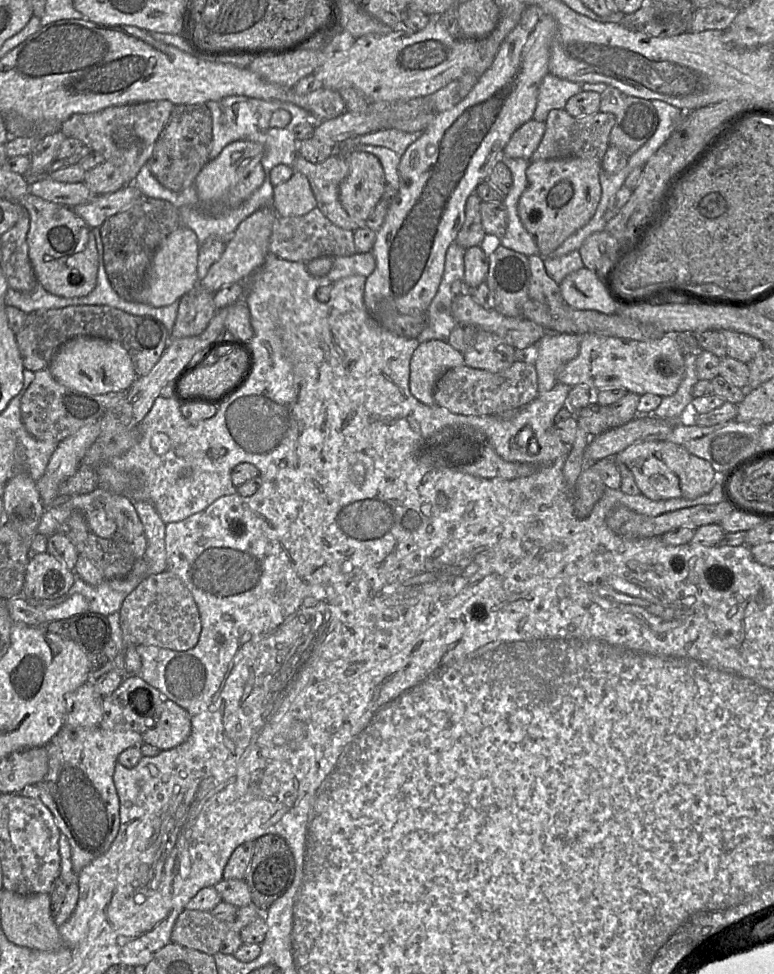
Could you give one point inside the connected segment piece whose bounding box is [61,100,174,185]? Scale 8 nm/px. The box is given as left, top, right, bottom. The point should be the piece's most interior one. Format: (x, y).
(125, 136)

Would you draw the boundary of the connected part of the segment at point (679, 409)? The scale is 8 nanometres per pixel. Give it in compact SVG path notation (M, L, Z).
M698 355L685 356L685 373L677 391L671 396L662 397L658 408L653 416L665 420L679 420L686 417L692 401L692 390L698 381L696 372L696 361Z

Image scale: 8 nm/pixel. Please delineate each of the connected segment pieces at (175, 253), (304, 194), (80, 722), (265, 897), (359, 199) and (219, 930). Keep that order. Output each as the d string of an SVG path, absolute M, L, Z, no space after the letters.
M186 227L172 232L156 251L141 294L136 302L154 307L167 306L178 300L188 291L195 288L198 282L199 243L195 233Z
M293 170L288 181L274 187L272 208L278 217L303 216L316 206L308 179L298 171Z
M91 682L67 695L65 726L94 728L99 727L102 720L102 697Z
M267 834L254 842L254 853L245 875L252 904L265 912L278 898L292 886L297 875L297 865L292 850L285 839Z
M353 149L343 157L348 164L348 173L339 186L339 200L349 217L361 227L365 225L367 218L382 197L386 185L384 171L379 160L370 153Z
M184 909L174 924L171 942L214 956L220 952L229 931L229 923L214 917L209 911Z

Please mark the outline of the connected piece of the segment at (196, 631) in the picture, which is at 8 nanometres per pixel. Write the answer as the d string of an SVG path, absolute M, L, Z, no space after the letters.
M168 570L146 577L124 599L118 613L125 648L132 643L185 651L199 641L201 621L197 605L187 587Z

